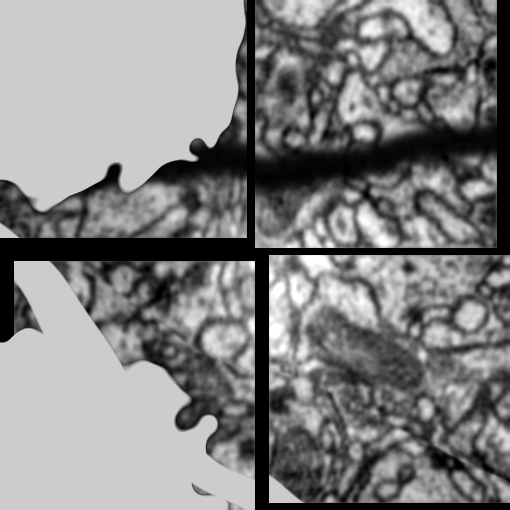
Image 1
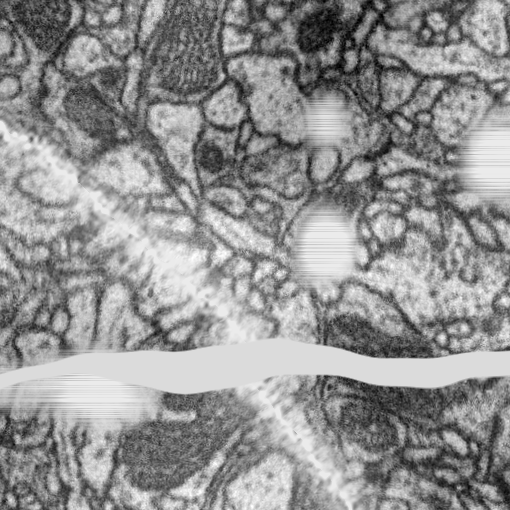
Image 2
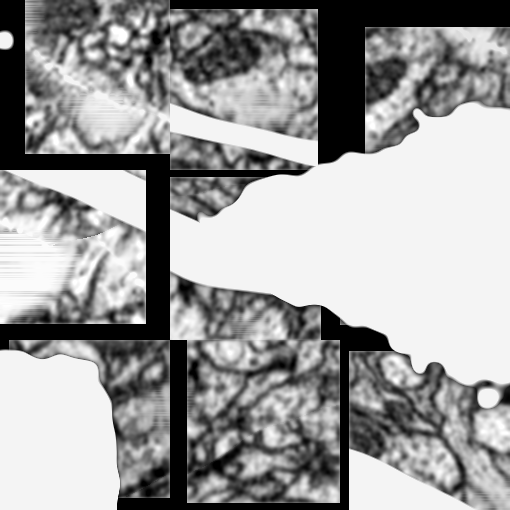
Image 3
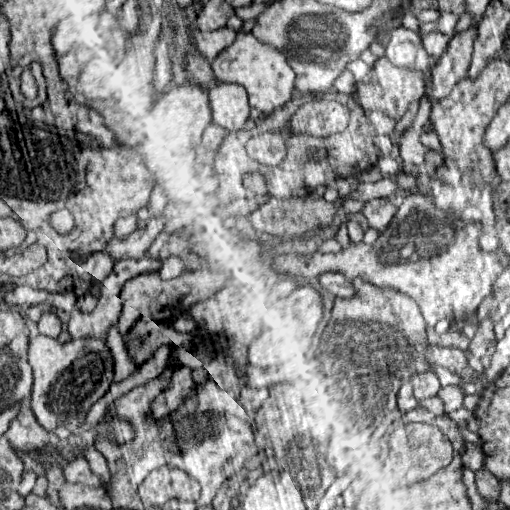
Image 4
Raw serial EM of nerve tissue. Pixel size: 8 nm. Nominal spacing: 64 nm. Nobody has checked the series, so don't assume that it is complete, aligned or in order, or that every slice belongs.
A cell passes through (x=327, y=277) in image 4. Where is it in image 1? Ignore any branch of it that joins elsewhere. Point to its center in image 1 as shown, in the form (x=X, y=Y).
(x=301, y=290)

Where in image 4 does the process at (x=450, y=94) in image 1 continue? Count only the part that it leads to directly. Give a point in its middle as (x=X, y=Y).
(x=491, y=33)

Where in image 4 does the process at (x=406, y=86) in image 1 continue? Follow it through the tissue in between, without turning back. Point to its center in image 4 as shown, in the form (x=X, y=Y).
(x=447, y=24)

